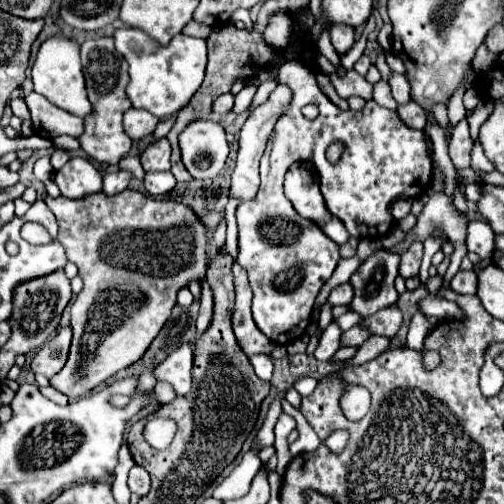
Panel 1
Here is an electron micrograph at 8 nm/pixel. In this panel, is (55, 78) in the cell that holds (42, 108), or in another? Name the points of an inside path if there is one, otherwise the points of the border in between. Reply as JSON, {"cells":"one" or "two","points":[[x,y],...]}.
{"cells":"two","points":[[34,91],[45,96],[49,102],[56,104],[59,108],[63,108],[63,110],[84,119]]}

